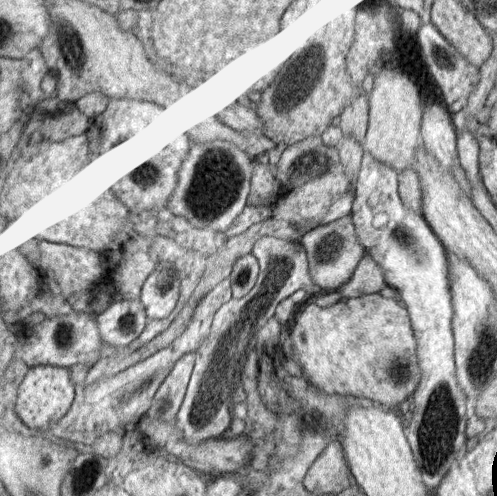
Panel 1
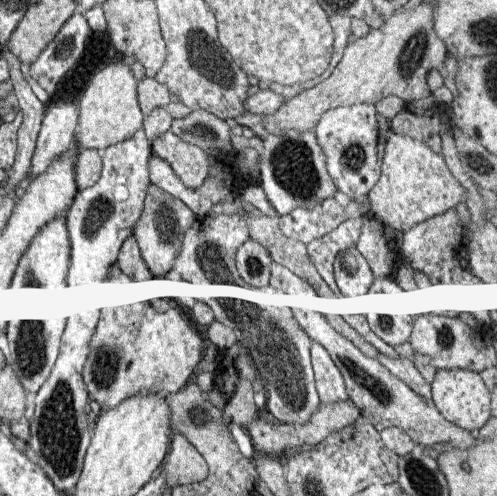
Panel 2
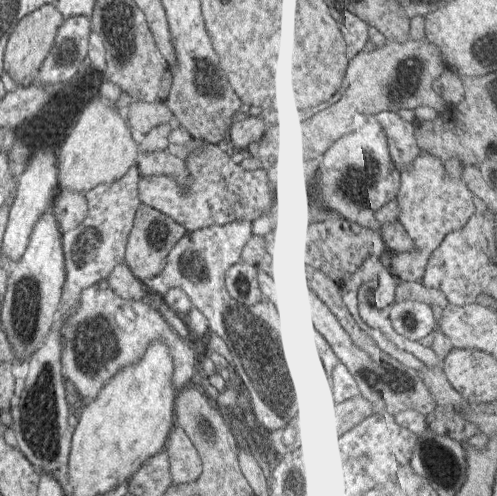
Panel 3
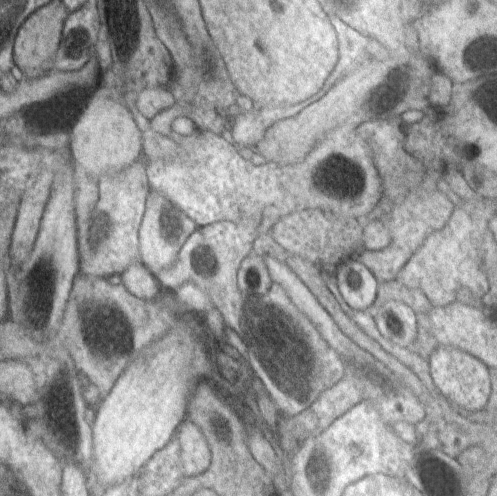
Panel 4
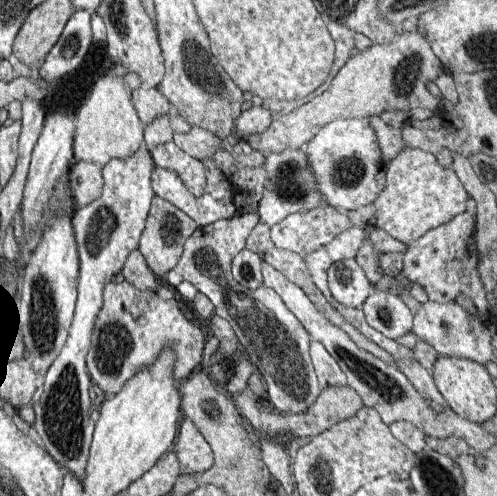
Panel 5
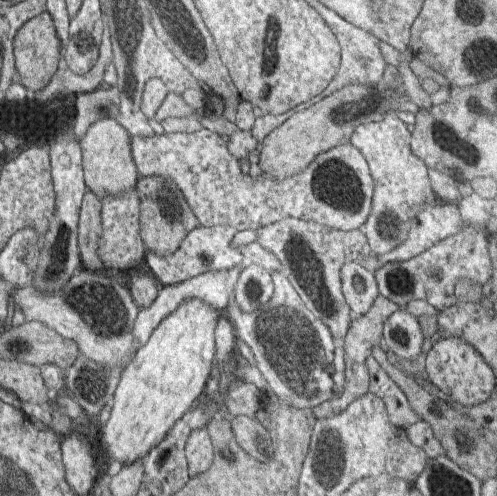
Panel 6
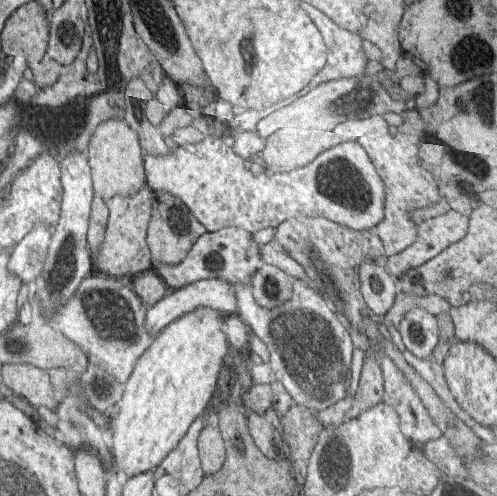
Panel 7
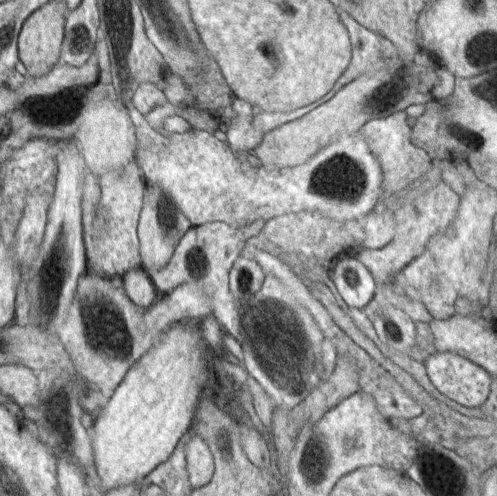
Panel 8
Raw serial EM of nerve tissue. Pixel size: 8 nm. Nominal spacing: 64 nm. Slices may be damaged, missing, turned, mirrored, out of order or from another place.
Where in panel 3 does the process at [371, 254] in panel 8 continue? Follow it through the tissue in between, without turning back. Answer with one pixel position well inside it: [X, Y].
[432, 203]

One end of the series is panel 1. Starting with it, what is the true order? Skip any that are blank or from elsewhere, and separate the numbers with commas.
1, 2, 5, 3, 4, 8, 7, 6

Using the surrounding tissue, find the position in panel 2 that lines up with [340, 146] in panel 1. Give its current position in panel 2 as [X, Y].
[168, 118]

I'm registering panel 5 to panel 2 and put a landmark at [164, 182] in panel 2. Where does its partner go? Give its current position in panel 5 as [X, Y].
[168, 195]

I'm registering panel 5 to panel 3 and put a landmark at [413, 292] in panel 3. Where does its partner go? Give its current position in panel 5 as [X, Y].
[390, 290]

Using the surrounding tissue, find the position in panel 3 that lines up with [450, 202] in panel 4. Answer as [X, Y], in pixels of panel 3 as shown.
[471, 203]

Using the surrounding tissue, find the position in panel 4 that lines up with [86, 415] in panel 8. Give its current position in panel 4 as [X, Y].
[88, 410]

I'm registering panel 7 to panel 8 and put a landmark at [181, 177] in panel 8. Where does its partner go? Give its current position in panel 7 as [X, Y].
[194, 189]

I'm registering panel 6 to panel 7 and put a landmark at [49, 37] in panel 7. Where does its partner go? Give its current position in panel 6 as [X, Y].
[62, 46]

